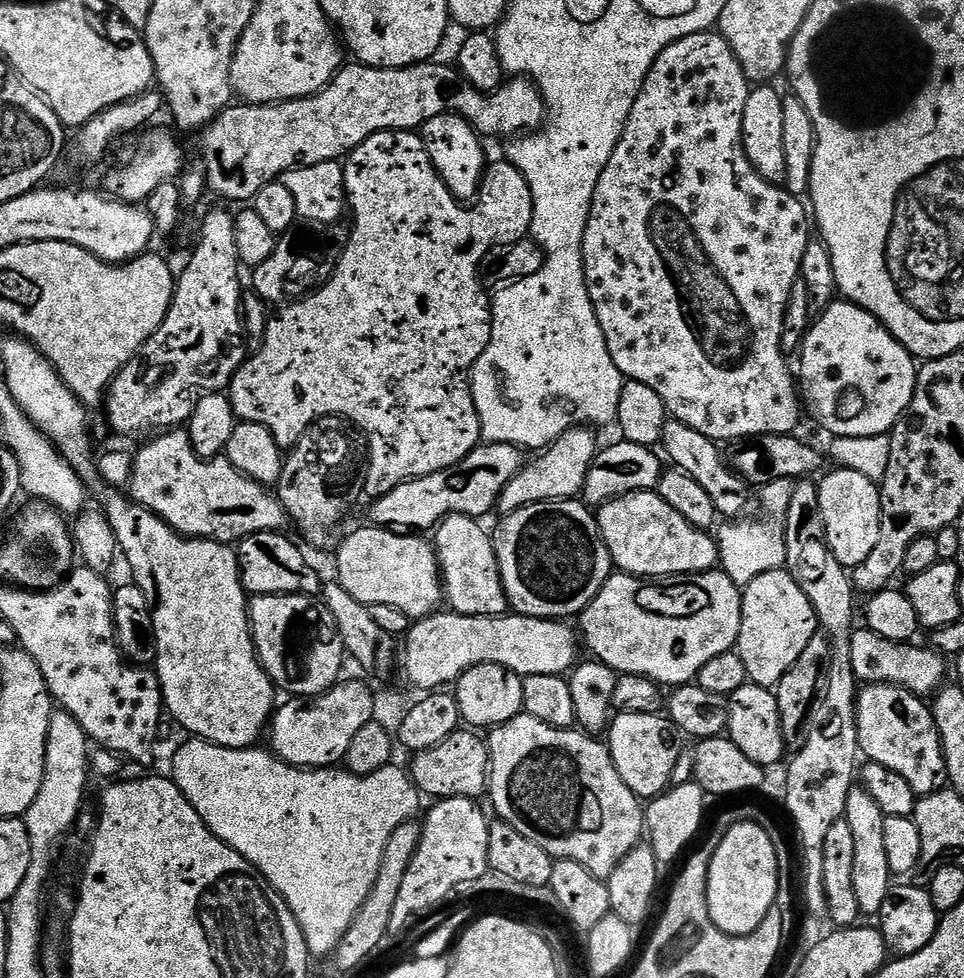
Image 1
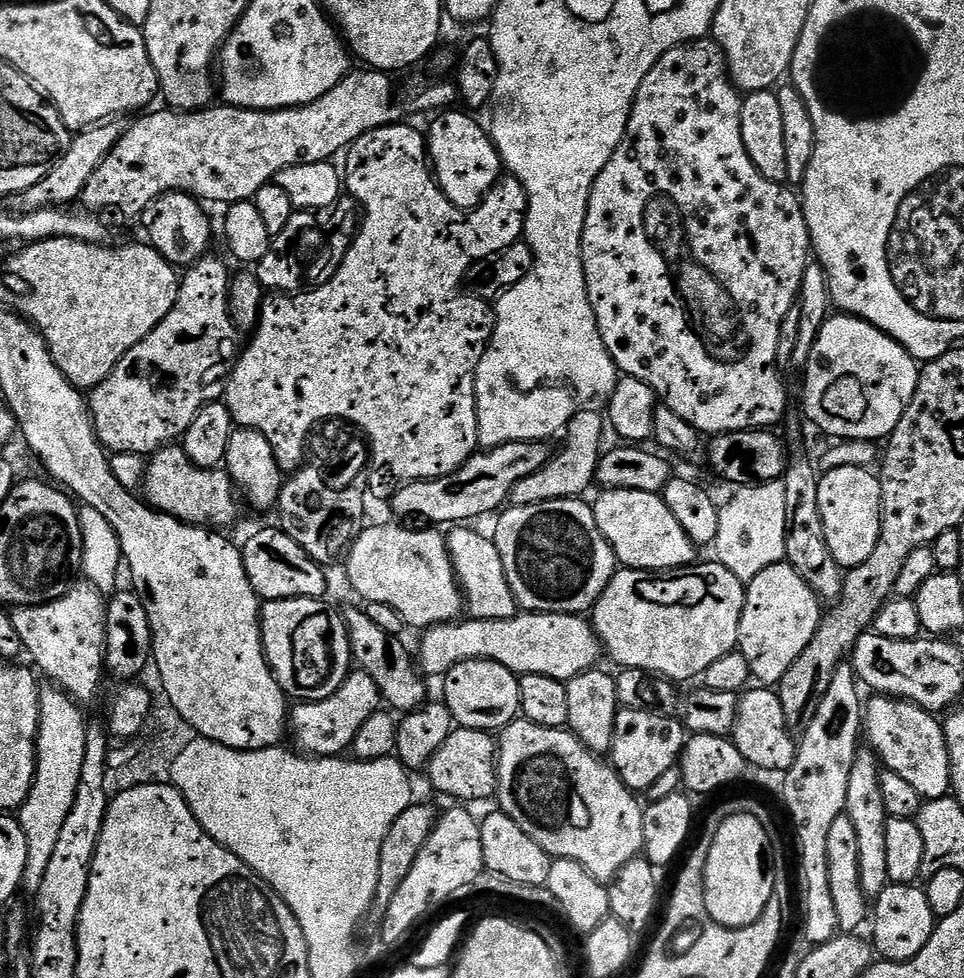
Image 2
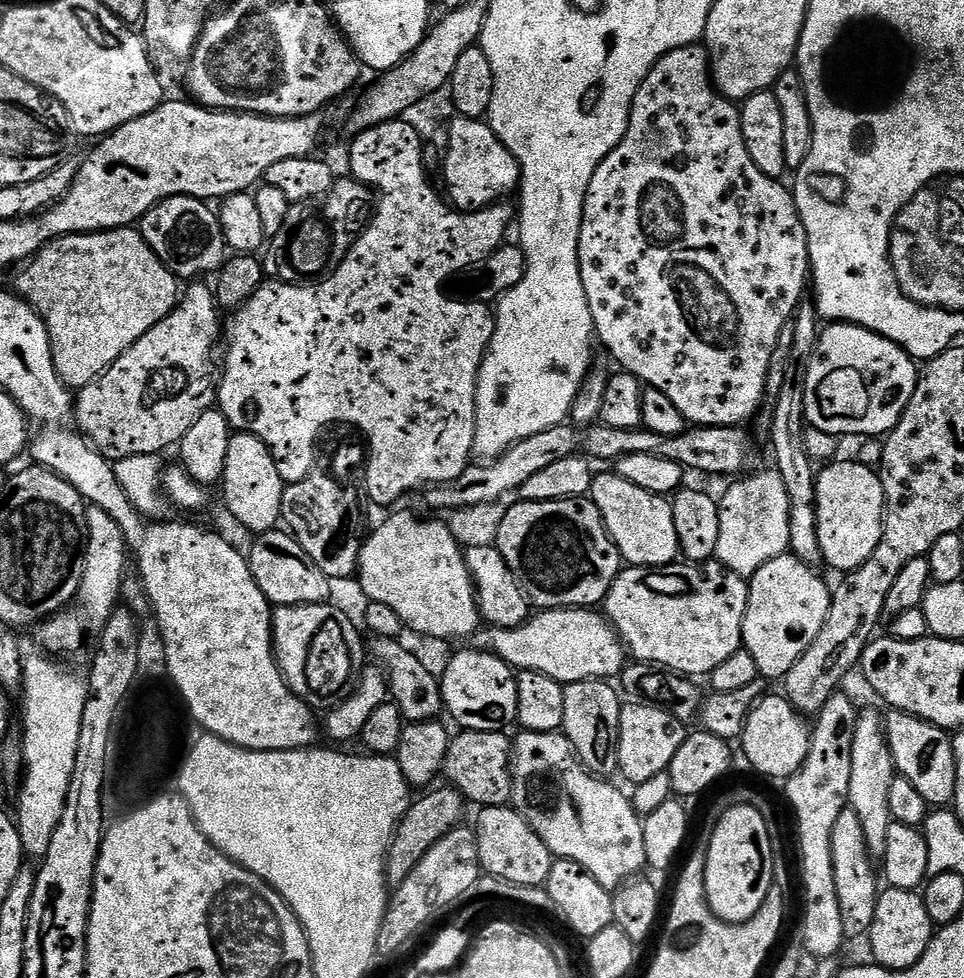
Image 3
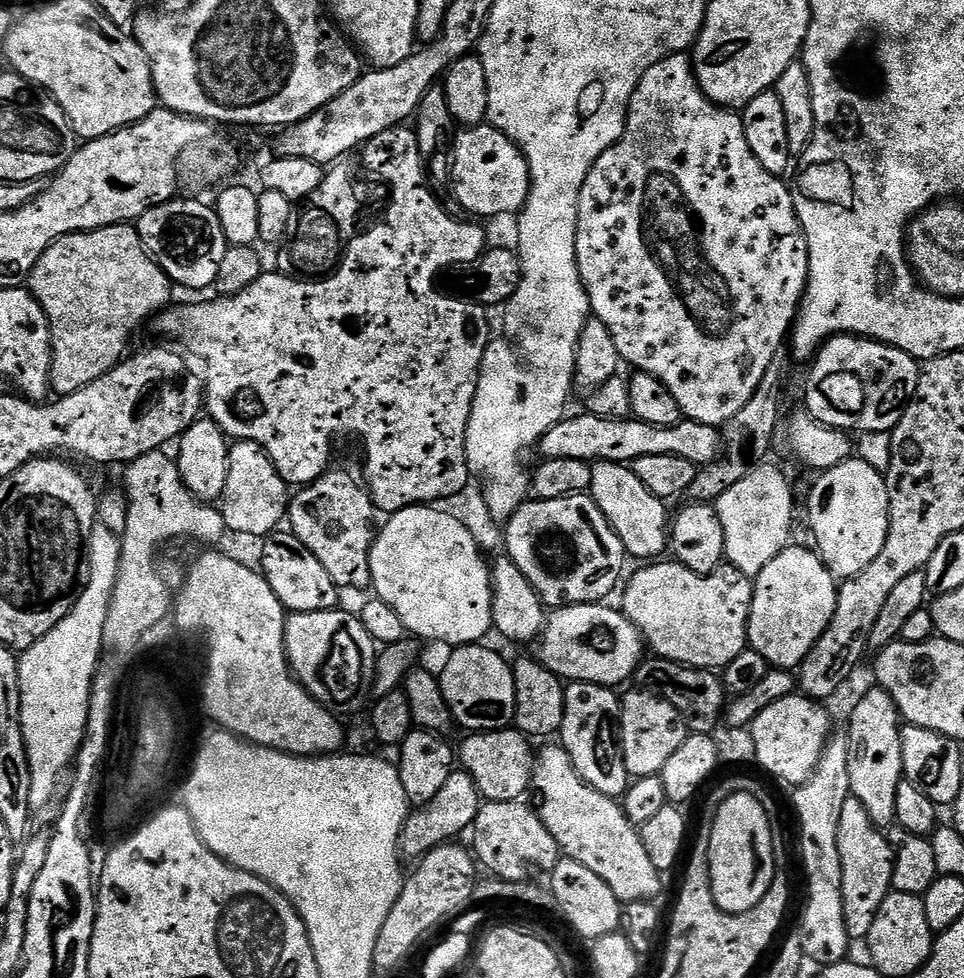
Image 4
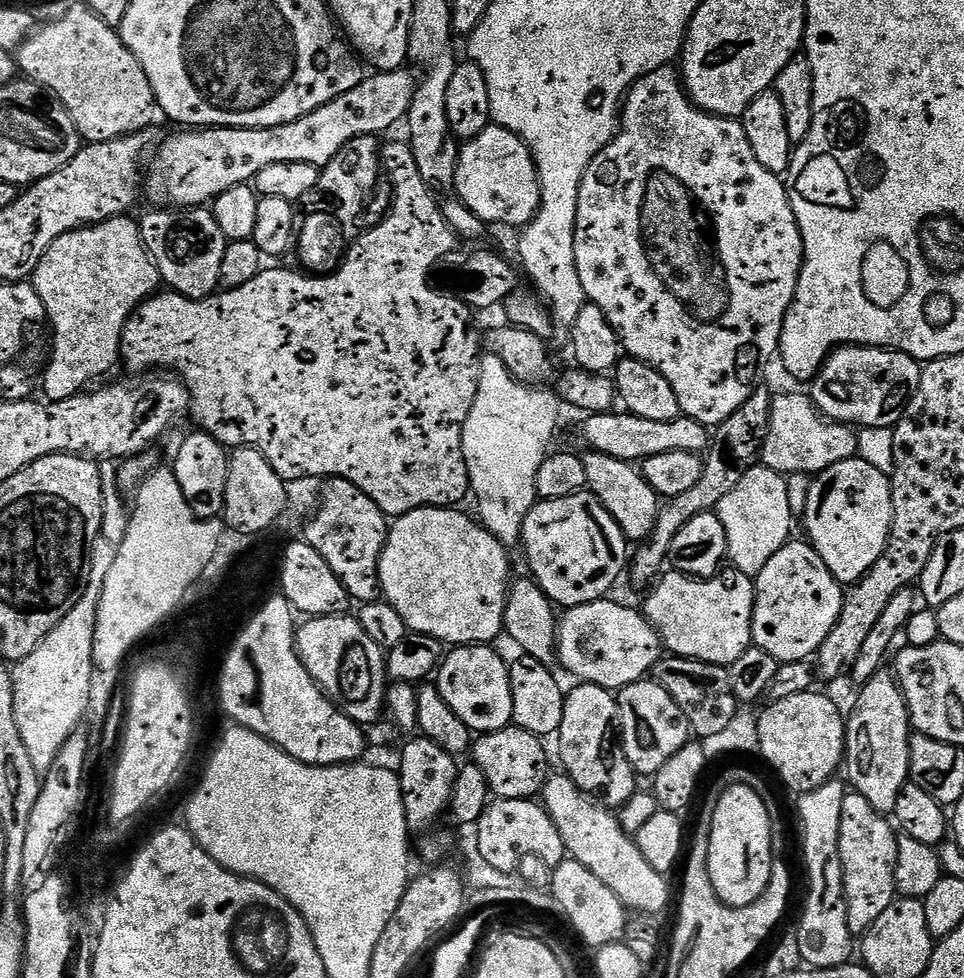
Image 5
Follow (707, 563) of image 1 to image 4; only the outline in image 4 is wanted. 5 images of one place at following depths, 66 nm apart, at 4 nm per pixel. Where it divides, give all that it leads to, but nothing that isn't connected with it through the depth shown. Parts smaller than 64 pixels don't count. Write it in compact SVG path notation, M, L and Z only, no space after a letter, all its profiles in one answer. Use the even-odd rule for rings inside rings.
M601 460L592 464L592 477L588 492L592 501L602 510L606 522L618 534L625 553L629 557L637 556L640 562L652 562L665 555L670 544L670 512L666 509L665 501L659 500L633 474L627 464L615 464Z

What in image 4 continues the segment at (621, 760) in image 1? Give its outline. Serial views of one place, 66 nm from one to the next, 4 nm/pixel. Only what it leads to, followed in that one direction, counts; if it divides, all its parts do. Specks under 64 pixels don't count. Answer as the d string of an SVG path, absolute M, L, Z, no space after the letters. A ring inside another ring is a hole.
M631 690L623 693L618 721L618 739L624 750L624 761L629 777L639 778L655 776L660 773L662 766L666 766L670 754L686 742L690 735L688 723L666 702L654 692Z

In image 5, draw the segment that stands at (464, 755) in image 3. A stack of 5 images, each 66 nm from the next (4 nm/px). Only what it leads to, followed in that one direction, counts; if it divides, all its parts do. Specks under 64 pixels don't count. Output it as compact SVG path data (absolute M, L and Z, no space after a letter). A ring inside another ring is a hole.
M509 726L497 732L483 733L471 745L470 760L486 774L488 791L497 800L531 800L539 797L548 781L548 752L544 749L545 741L522 730Z

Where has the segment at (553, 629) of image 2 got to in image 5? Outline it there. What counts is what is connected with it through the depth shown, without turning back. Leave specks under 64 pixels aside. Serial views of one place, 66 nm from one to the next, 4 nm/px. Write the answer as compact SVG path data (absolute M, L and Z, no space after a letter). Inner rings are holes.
M613 598L595 600L577 608L569 608L559 617L556 653L559 667L564 667L577 681L597 684L609 690L619 690L645 679L662 658L662 641L656 627L644 617L643 611L627 608Z

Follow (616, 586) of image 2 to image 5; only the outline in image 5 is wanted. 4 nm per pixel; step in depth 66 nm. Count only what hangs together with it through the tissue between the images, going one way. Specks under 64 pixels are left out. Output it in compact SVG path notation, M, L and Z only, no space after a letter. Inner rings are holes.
M668 570L651 585L648 593L650 594L642 605L644 617L656 627L663 647L671 655L727 666L738 662L738 658L742 658L742 654L753 647L752 615L756 601L753 577L735 570L724 570L715 576L709 576L707 580L697 580L694 576L684 576L678 571Z

